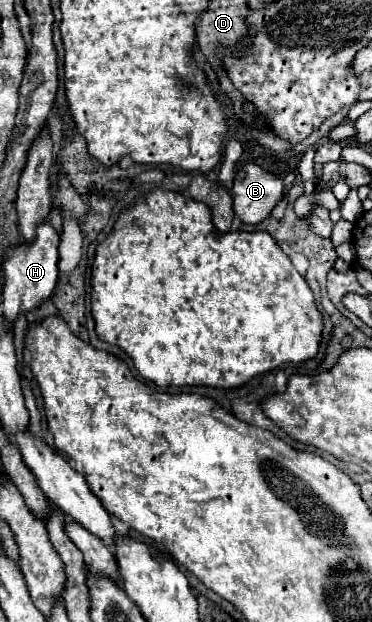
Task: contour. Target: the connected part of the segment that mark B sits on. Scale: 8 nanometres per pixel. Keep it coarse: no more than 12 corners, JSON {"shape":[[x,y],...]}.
{"shape":[[257,164],[235,174],[231,196],[245,224],[283,198],[283,180]]}

